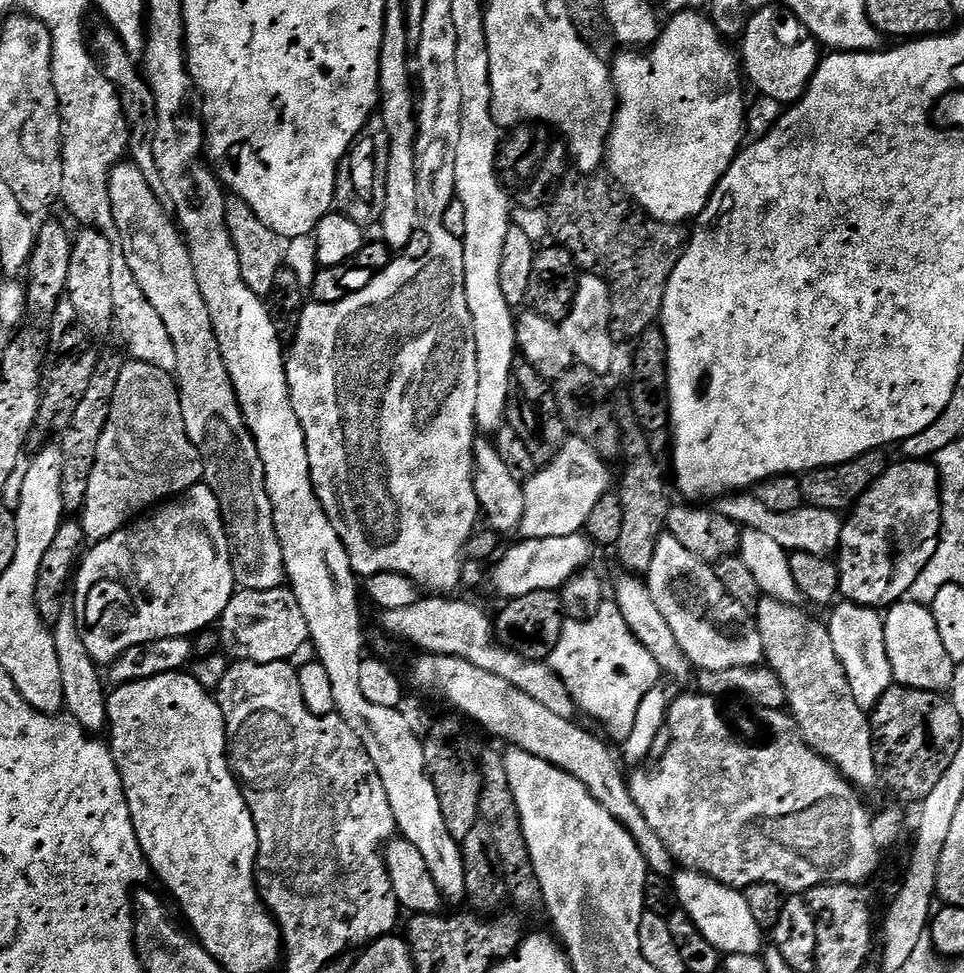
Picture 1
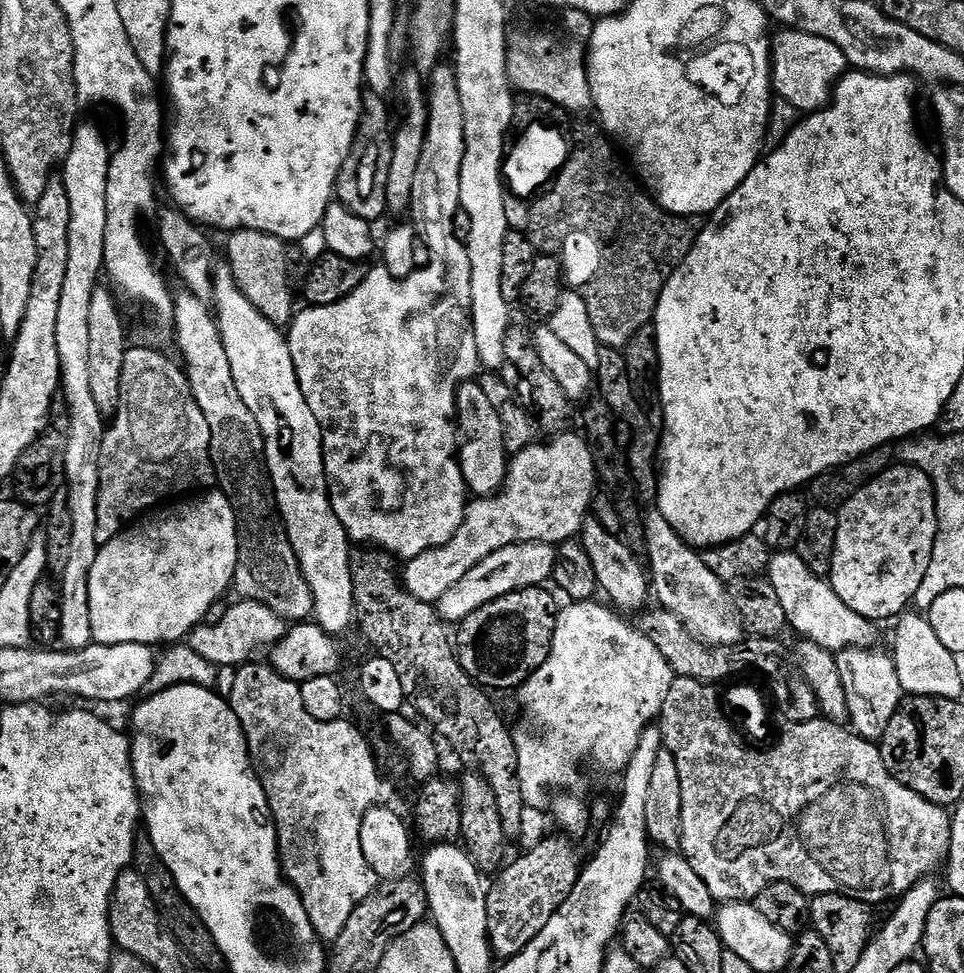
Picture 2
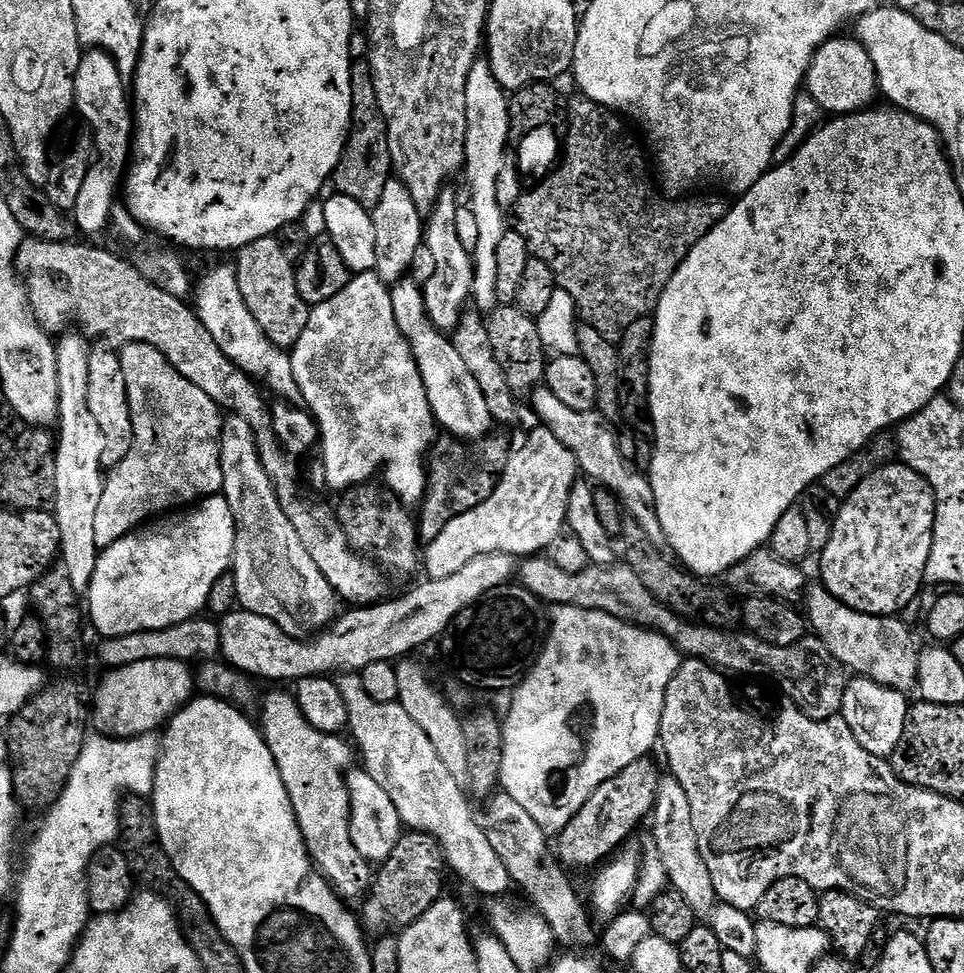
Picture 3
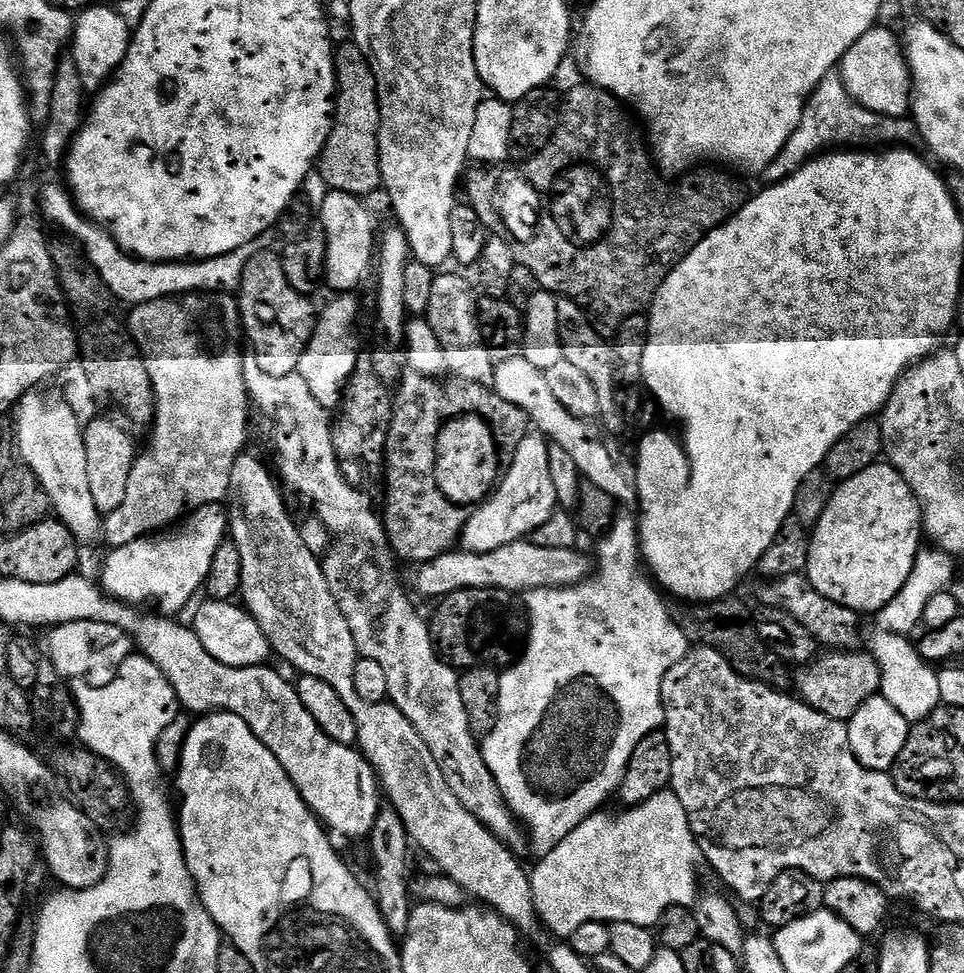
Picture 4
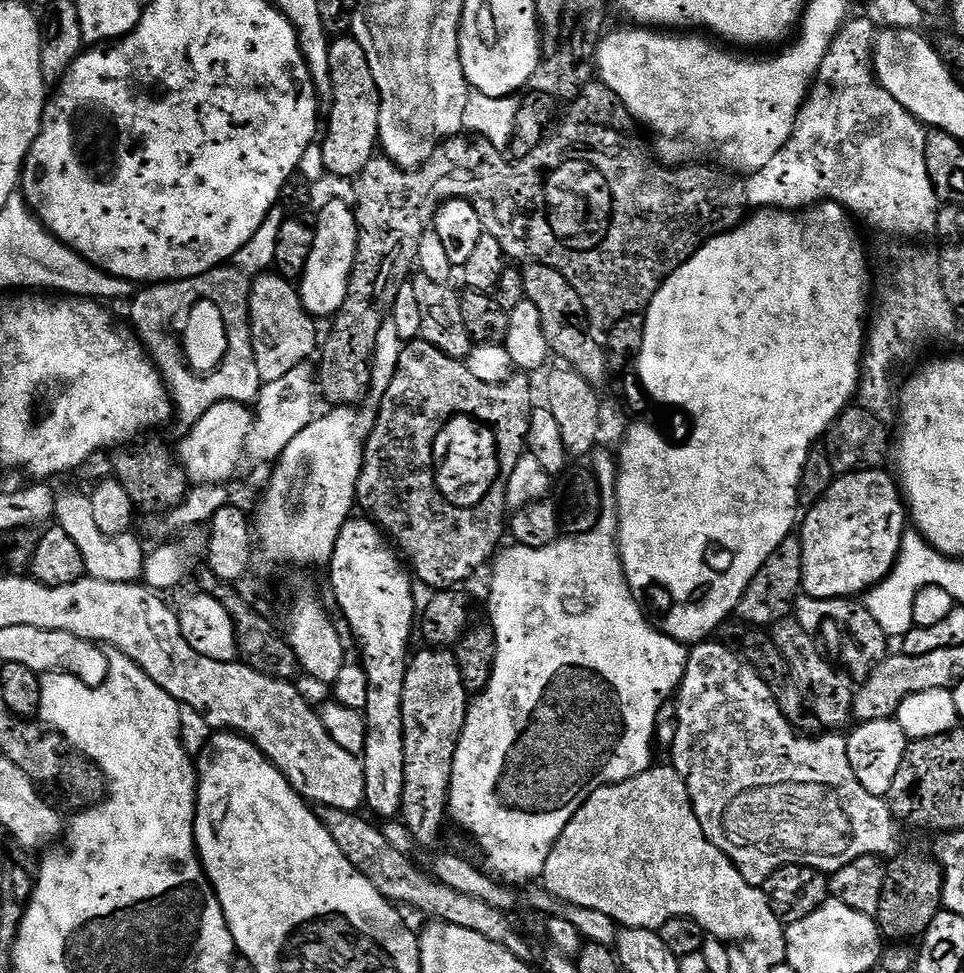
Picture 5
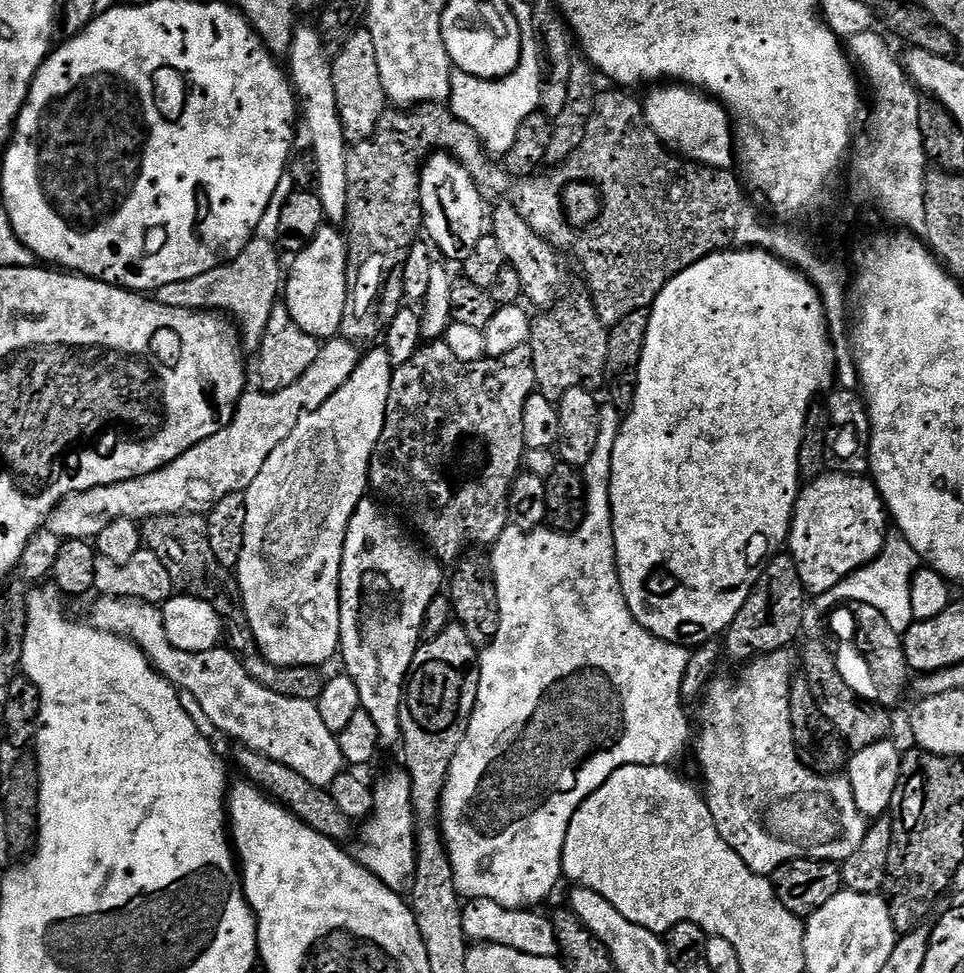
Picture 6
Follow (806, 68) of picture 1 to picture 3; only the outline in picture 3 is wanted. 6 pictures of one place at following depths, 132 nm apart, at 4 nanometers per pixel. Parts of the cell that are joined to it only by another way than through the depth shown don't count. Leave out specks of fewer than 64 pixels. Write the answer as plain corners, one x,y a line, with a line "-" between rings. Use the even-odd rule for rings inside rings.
840,39
826,41
812,56
806,77
806,92
825,113
846,116
873,107
878,100
878,85
874,62
870,60
870,54
859,40

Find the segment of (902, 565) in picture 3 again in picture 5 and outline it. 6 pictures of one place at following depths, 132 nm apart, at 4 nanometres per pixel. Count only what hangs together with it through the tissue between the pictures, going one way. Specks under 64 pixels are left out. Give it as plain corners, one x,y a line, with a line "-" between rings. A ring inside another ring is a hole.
868,468
865,472
837,475
824,497
803,513
798,535
802,542
802,592
805,597
813,596
821,602
859,597
884,580
896,564
906,531
906,501
897,477
884,471

